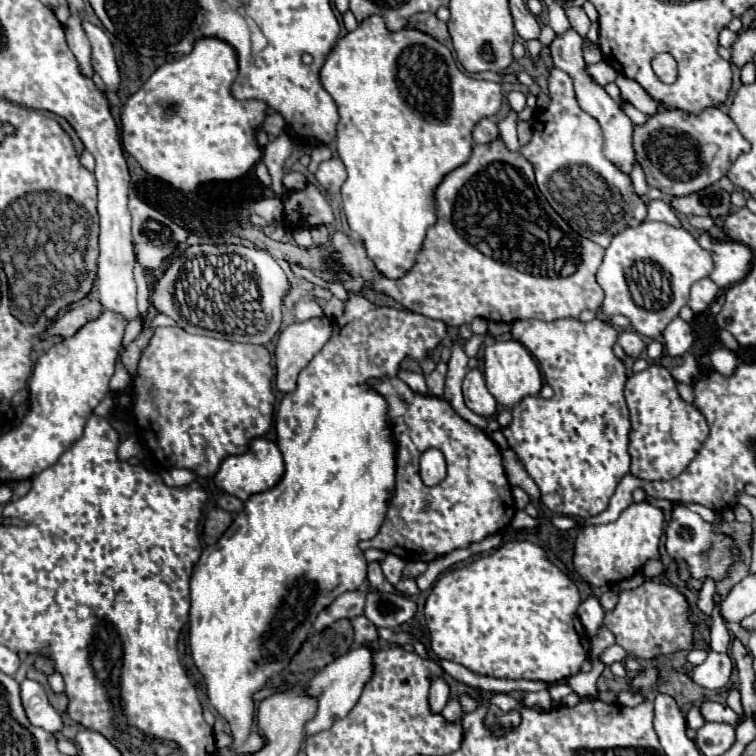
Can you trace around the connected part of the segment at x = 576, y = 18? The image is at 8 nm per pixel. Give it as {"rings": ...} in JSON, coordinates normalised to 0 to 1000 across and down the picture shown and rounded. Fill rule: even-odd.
{"rings":[[[766,9],[766,12],[747,12],[747,17],[750,17],[755,33],[763,38],[763,44],[771,49],[771,65],[787,62],[787,57],[776,52],[776,41],[779,41],[779,36],[782,36],[782,28],[779,28],[779,22],[774,20],[774,15]]]}

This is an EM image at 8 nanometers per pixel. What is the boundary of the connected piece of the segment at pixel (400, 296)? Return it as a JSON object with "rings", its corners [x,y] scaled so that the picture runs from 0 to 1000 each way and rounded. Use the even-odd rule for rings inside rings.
{"rings":[[[663,179],[649,189],[626,192],[620,213],[594,226],[578,245],[573,261],[578,295],[567,300],[546,353],[533,366],[515,369],[504,364],[485,340],[480,321],[467,319],[451,306],[438,311],[440,332],[433,340],[435,361],[464,388],[507,388],[544,411],[589,425],[594,433],[610,433],[628,419],[663,427],[684,422],[734,425],[742,419],[763,419],[774,409],[790,411],[798,403],[800,388],[787,364],[798,348],[800,329],[761,308],[750,292],[731,279],[708,242],[705,218],[687,200],[673,200]]]}

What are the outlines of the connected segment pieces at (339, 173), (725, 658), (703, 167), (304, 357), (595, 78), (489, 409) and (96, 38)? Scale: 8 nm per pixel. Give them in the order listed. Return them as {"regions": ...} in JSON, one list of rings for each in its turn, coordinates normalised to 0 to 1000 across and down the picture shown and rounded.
{"regions":[[[[443,208],[443,210],[435,210],[435,213],[422,218],[422,224],[417,229],[417,237],[430,250],[433,258],[446,258],[451,253],[451,245],[459,237],[459,229],[456,229],[454,216]]],[[[938,861],[938,869],[933,872],[933,877],[917,885],[917,901],[933,911],[954,911],[964,901],[967,885],[970,885],[970,877],[962,864],[954,866],[954,864]]],[[[933,144],[927,152],[903,147],[880,147],[861,152],[853,165],[840,165],[837,197],[851,218],[856,242],[880,258],[901,261],[933,250],[962,231],[967,216],[993,197],[980,181],[975,165],[954,144]]],[[[409,422],[388,427],[369,440],[364,459],[366,515],[385,520],[393,512],[396,491],[427,462],[438,443],[438,422]]],[[[792,81],[787,86],[779,86],[779,99],[782,99],[782,107],[800,115],[803,110],[811,110],[813,102],[816,102],[816,94],[808,91],[808,86],[803,86],[800,81]]],[[[623,488],[615,496],[615,501],[612,501],[612,525],[615,525],[615,536],[636,552],[647,554],[649,549],[657,546],[657,530],[644,517],[642,499],[636,496],[634,488]]],[[[110,28],[110,41],[115,44],[115,52],[123,62],[123,73],[120,73],[120,83],[123,91],[134,99],[134,104],[139,107],[139,112],[149,120],[155,120],[157,115],[157,91],[155,91],[155,81],[149,73],[149,60],[144,54],[144,49],[139,46],[136,38],[131,38],[128,33]]]]}

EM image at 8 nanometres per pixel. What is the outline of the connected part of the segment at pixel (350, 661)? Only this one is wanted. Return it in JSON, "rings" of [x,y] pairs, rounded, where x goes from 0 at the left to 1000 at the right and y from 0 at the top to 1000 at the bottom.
{"rings":[[[480,853],[475,858],[464,858],[462,864],[456,864],[454,869],[446,869],[438,880],[433,880],[433,885],[425,885],[406,906],[406,917],[411,922],[419,922],[422,925],[422,938],[419,938],[419,946],[414,954],[409,954],[403,959],[403,970],[406,972],[417,972],[427,964],[435,964],[440,959],[440,954],[456,948],[467,935],[470,930],[475,927],[478,922],[478,914],[480,909],[491,901],[493,890],[496,890],[496,877],[493,877],[493,858]]]}

